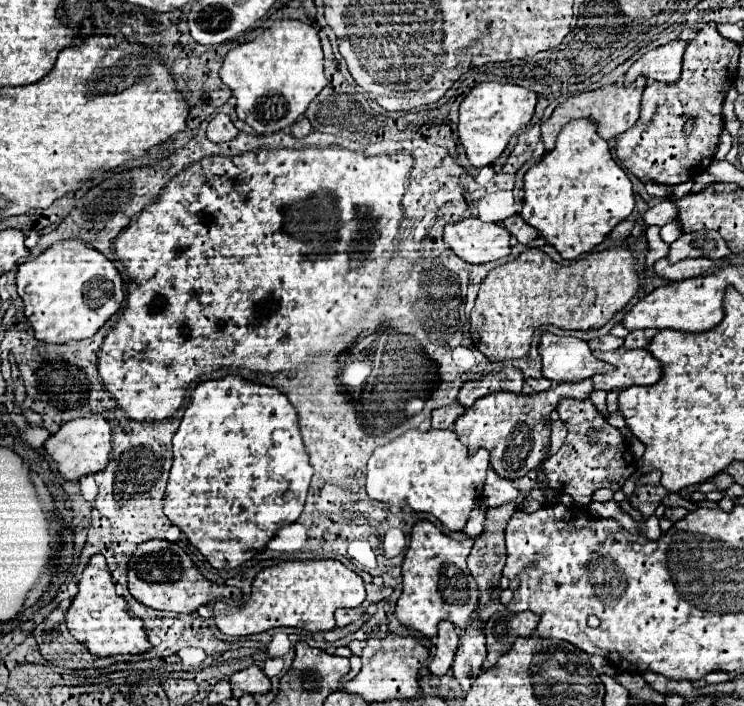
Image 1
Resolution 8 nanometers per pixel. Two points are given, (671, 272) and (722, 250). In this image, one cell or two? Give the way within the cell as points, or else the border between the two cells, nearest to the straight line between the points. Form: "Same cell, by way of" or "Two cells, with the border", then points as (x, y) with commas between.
Two cells, with the border (667, 257), (671, 264), (679, 263), (680, 261), (689, 258), (700, 257), (709, 260), (714, 260), (717, 263)

